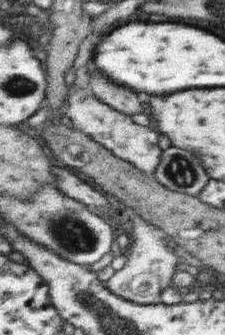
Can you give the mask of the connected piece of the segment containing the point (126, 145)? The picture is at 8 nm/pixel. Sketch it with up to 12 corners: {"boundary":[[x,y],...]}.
{"boundary":[[70,87],[66,114],[119,158],[155,177],[166,151],[92,88]]}

